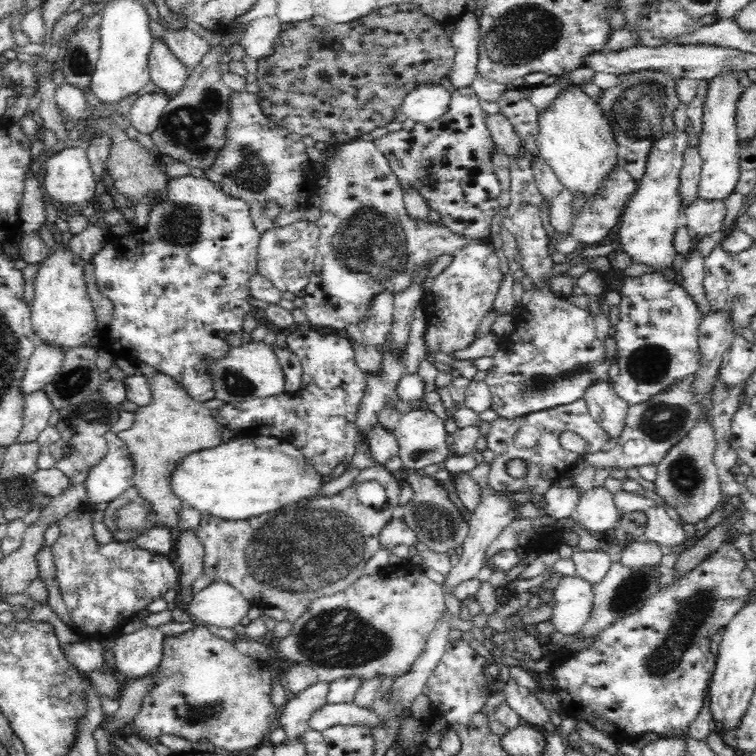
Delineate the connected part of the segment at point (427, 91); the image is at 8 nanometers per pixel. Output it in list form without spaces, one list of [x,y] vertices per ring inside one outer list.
[[[418,84],[402,100],[401,111],[415,123],[428,123],[448,112],[451,93],[440,84]]]

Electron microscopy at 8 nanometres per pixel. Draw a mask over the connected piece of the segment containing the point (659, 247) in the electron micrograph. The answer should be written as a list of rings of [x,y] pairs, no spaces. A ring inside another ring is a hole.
[[[666,133],[654,140],[650,148],[649,158],[645,173],[638,182],[637,190],[626,206],[622,215],[622,224],[618,230],[619,242],[622,251],[631,257],[633,263],[649,265],[655,270],[654,273],[661,273],[659,270],[672,268],[673,261],[678,252],[674,249],[674,238],[678,230],[678,220],[683,210],[682,198],[680,197],[680,172],[683,167],[685,150],[688,144],[688,134]]]

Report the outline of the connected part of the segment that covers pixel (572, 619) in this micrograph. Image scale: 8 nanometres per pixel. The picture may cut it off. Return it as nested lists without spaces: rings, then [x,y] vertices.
[[[578,575],[563,576],[554,589],[552,626],[562,634],[577,634],[594,606],[593,584]]]

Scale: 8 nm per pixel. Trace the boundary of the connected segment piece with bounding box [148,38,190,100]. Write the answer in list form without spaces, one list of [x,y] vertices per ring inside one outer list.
[[[156,38],[152,42],[148,66],[152,84],[156,84],[159,92],[168,100],[184,88],[190,73],[187,66],[170,52],[167,44]]]

